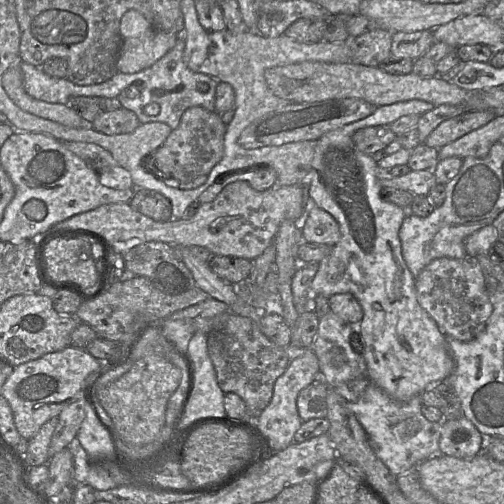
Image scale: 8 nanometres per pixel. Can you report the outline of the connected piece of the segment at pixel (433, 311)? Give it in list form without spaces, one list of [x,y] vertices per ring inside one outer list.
[[[476,257],[437,258],[415,277],[417,300],[446,337],[468,342],[484,329],[493,311],[482,270]]]

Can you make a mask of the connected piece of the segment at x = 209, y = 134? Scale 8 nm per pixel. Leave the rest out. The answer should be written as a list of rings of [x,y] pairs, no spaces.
[[[199,106],[187,109],[182,114],[178,128],[171,132],[156,151],[151,152],[152,174],[162,181],[174,177],[179,181],[179,188],[182,190],[191,190],[203,185],[213,167],[223,158],[226,131],[227,125],[217,112]]]

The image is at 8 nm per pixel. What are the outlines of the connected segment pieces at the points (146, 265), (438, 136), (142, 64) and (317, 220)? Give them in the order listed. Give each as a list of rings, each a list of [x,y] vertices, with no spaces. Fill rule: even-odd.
[[[158,241],[142,242],[123,254],[124,276],[121,278],[145,277],[160,292],[179,295],[196,286],[192,272],[179,258],[179,252],[170,244]]]
[[[493,110],[466,111],[439,124],[427,137],[425,144],[440,149],[458,138],[489,123],[497,117]]]
[[[128,10],[120,22],[119,73],[136,73],[152,66],[176,44],[178,34],[156,30],[137,10]]]
[[[316,206],[309,213],[302,231],[302,237],[308,243],[333,247],[339,242],[341,232],[332,215]]]

